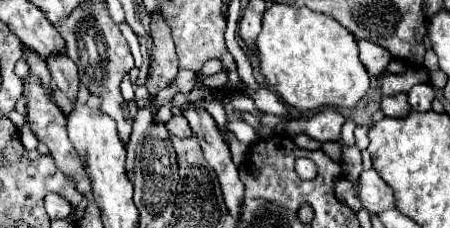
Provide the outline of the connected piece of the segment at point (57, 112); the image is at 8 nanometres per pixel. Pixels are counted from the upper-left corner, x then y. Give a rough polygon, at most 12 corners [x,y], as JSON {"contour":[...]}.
{"contour":[[31,75],[27,121],[85,197],[91,181],[67,137],[67,117]]}

